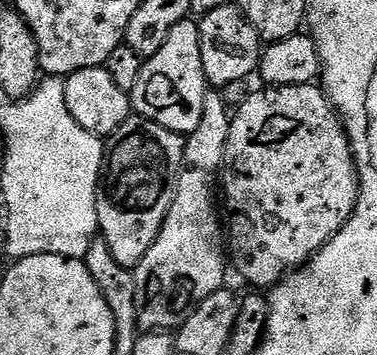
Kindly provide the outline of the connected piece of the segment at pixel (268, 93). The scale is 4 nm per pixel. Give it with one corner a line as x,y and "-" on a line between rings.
312,84
309,86
273,86
270,88
259,88
256,94
251,94
243,103
239,106
239,111
236,109
234,111
233,117
231,119
231,127
229,128
229,140
225,144
225,156
223,157
223,168
221,171
221,202
225,207
225,234
229,239
229,262
235,270
244,278
247,282
252,282
252,287
263,288
259,286
264,286
264,288
270,288
275,285
275,283
280,282
282,278
287,277
288,274
299,269
304,263
309,261
318,250
327,243
335,233
346,224
346,222
351,219
351,215
355,213
355,205
359,199
359,171
355,168
355,154
351,150
351,141
347,138
347,130
343,126
343,120
339,117
338,110
331,105
330,98
327,97
326,93
318,85

